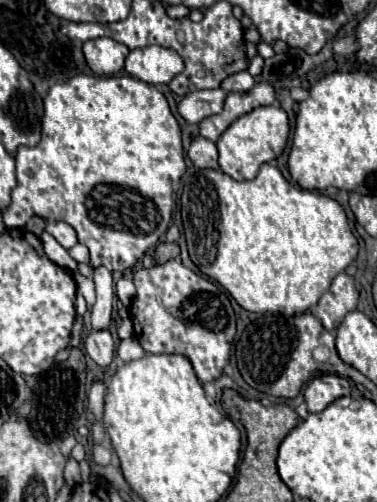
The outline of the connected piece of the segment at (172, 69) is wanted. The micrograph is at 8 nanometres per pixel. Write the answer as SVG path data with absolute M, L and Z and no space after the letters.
M148 45L130 51L124 69L128 75L140 81L160 85L160 83L170 83L178 73L182 73L184 61L176 51L168 47Z

